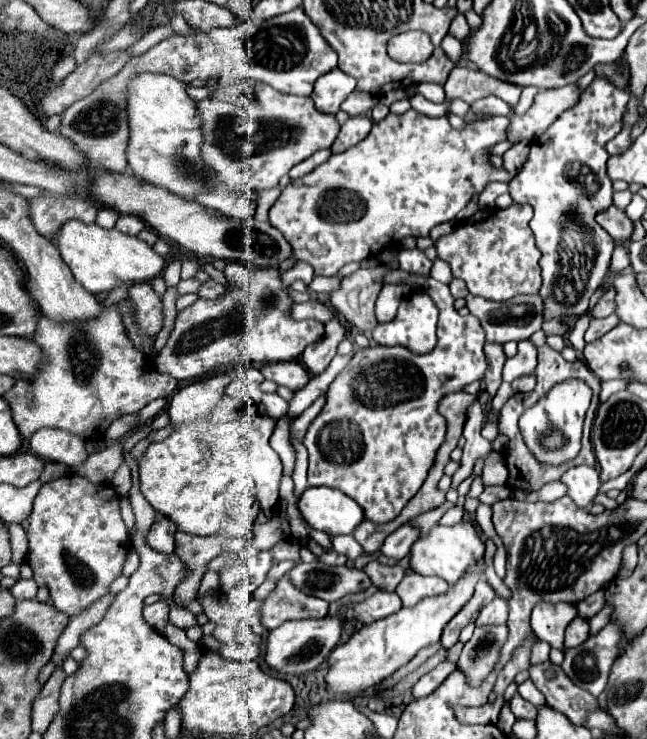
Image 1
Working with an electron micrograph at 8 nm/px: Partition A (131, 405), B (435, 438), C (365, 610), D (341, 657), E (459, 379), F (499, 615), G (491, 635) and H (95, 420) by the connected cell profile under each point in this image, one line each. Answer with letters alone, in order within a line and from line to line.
A H
B E
C
D
F
G

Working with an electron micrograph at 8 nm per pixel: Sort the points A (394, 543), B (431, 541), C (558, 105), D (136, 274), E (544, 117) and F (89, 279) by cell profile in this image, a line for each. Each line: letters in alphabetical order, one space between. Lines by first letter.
A
B
C E
D F

